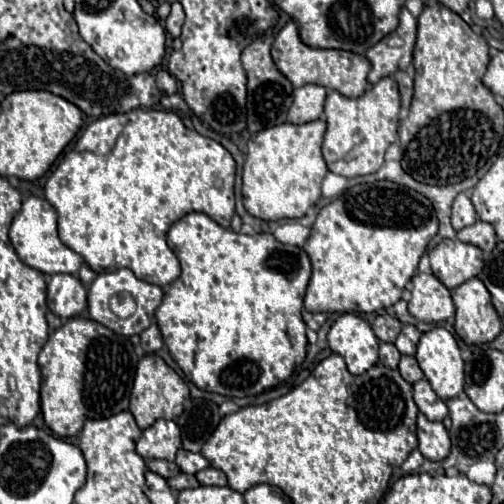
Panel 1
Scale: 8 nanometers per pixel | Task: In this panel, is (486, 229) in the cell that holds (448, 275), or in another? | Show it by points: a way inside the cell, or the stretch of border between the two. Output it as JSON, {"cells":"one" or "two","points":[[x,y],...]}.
{"cells":"two","points":[[457,239],[460,242],[478,246],[484,254]]}

